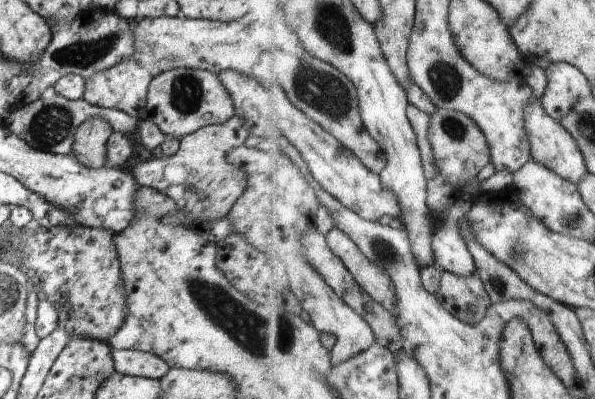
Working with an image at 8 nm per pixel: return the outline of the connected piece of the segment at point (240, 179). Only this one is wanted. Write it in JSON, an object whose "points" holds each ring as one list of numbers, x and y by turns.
{"points":[[236,115,231,116,226,122,201,128,182,137,178,152,169,157,163,156,142,162,135,166,132,174,135,176,138,186,152,187,170,197,188,219,193,219,196,222,205,221,206,223,226,219,233,204,238,200,238,196,242,196,246,186,246,173,241,168,230,164,227,161,227,154,230,149,247,144,248,138,256,128,257,123,249,115,242,119]]}

